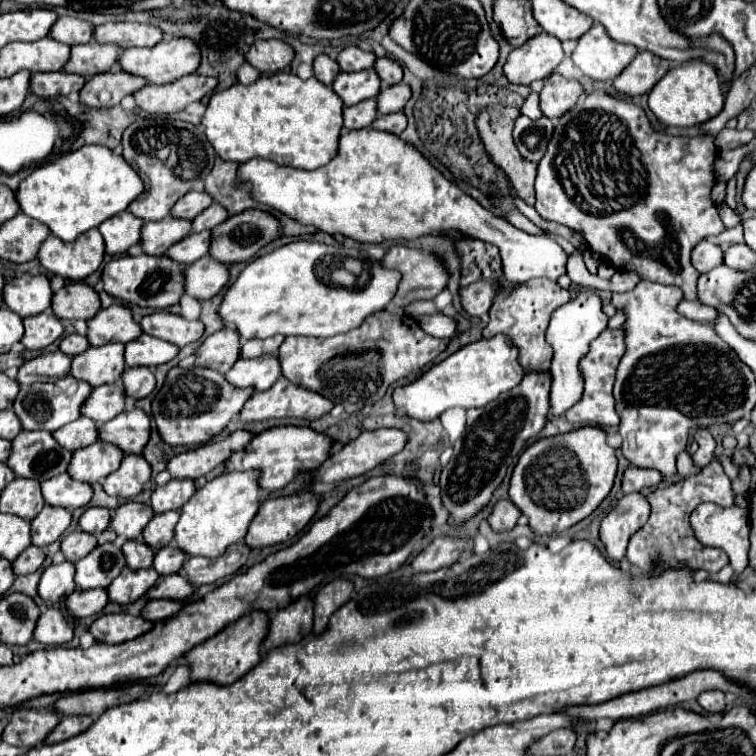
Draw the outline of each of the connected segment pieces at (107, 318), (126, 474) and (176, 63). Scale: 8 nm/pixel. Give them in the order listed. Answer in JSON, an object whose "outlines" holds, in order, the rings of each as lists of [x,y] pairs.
{"outlines":[[[[112,304],[98,310],[94,318],[88,320],[88,342],[90,346],[104,346],[110,342],[128,344],[142,334],[142,328],[134,322],[132,312],[122,304]]],[[[128,454],[122,458],[120,468],[106,476],[106,480],[102,482],[104,492],[108,496],[118,496],[118,498],[134,498],[138,496],[146,482],[150,480],[150,464],[136,454]]],[[[172,38],[154,48],[126,48],[118,64],[124,72],[142,76],[150,84],[168,84],[198,68],[198,46],[186,38]]]]}

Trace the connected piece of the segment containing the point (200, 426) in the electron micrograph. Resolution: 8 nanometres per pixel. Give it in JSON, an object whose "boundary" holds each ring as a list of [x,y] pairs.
{"boundary":[[[172,368],[164,386],[152,400],[152,418],[160,438],[170,446],[198,446],[210,442],[242,410],[250,398],[250,388],[234,388],[222,374],[206,368]]]}

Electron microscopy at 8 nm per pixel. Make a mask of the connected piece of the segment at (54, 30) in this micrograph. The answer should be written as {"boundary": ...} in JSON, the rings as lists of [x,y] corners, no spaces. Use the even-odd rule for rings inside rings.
{"boundary":[[[62,16],[54,22],[54,26],[50,28],[50,38],[74,46],[74,44],[84,44],[90,42],[94,36],[92,26],[86,20],[80,18],[70,18],[70,16]]]}

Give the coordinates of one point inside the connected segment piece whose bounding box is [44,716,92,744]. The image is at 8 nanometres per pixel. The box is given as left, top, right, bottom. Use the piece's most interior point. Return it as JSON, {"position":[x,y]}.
{"position":[71,725]}

